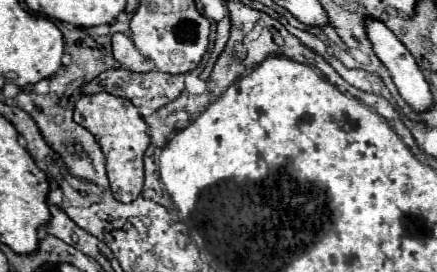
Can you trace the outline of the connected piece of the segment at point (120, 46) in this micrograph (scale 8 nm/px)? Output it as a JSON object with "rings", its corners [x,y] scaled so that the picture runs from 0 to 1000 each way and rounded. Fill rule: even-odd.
{"rings":[[[263,121],[259,143],[254,143],[254,165],[259,165],[259,210],[263,210],[281,246],[291,246],[291,254],[300,254],[300,261],[323,261],[323,268],[355,254],[355,232],[350,232],[346,217],[327,210],[327,202],[309,180],[309,165],[304,165],[304,151],[300,151],[295,129],[286,129],[286,121]]]}

